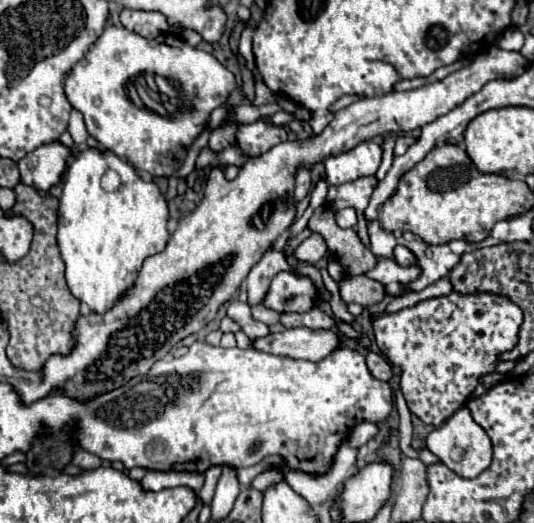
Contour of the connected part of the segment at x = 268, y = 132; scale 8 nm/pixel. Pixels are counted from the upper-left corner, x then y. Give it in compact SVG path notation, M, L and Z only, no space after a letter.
M265 119L255 121L251 125L241 125L237 131L237 143L239 147L243 147L243 151L247 151L249 157L257 157L283 141L287 141L285 129L275 127Z

